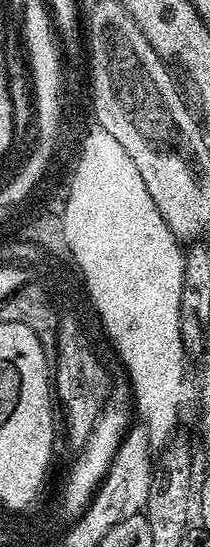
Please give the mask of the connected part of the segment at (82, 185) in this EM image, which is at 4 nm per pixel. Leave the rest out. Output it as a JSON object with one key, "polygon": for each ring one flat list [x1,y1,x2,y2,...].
{"polygon":[[95,133,94,137,89,137,85,148,87,150,84,156,73,166,69,180,70,193,64,197,66,210,60,215,60,221,65,228,65,246,70,249,74,260,81,262,81,268,85,270,86,277,89,277,94,301,97,301,98,308,102,310,102,315,106,317,106,324,110,327,108,335,112,335,112,339,118,342,114,353,123,361,119,362,124,366,127,377,130,378,132,401,136,406,137,416,138,413,142,416,139,418,141,424,146,426,146,434,150,436,151,446,158,447,171,440,173,433,170,432,173,431,174,424,178,421,178,408,182,405,182,376,186,373,186,361,188,361,187,354,182,352,182,332,180,331,180,291,184,283,184,267,186,266,184,249,178,238,172,235,172,231,164,223,156,203,152,203,152,195,148,195,148,189,144,187,144,179,140,179,140,171,136,171,136,163,128,159,128,151,118,148,106,133]]}

